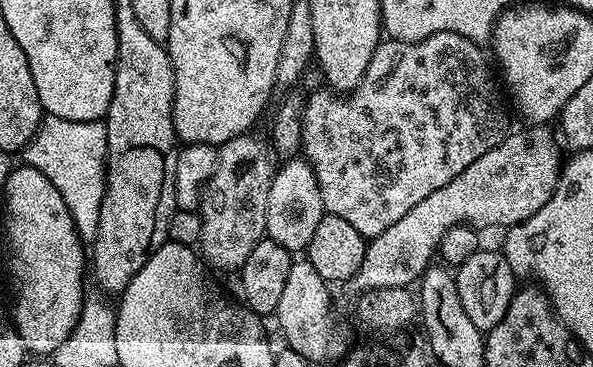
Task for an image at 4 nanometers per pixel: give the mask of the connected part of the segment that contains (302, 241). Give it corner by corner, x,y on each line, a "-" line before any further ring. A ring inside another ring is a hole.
286,159
277,166
268,191
266,208
266,237
291,251
305,250
310,244
316,226
324,216
320,187
310,162
305,159

